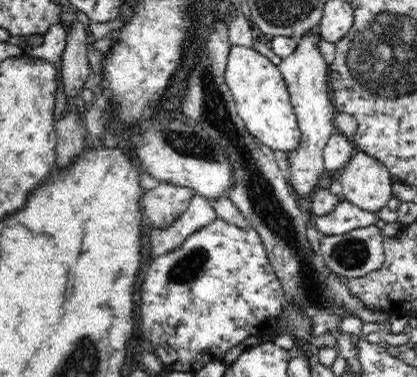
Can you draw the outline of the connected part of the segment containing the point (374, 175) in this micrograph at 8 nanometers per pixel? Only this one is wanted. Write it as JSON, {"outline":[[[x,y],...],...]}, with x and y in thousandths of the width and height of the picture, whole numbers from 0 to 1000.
{"outline":[[[854,398],[823,446],[813,480],[830,531],[871,560],[902,565],[940,520],[940,475],[921,432]]]}

